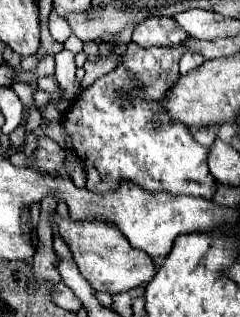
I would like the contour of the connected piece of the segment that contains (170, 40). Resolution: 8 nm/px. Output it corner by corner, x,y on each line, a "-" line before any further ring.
148,17
134,27
132,41
140,47
176,47
188,35
170,17

